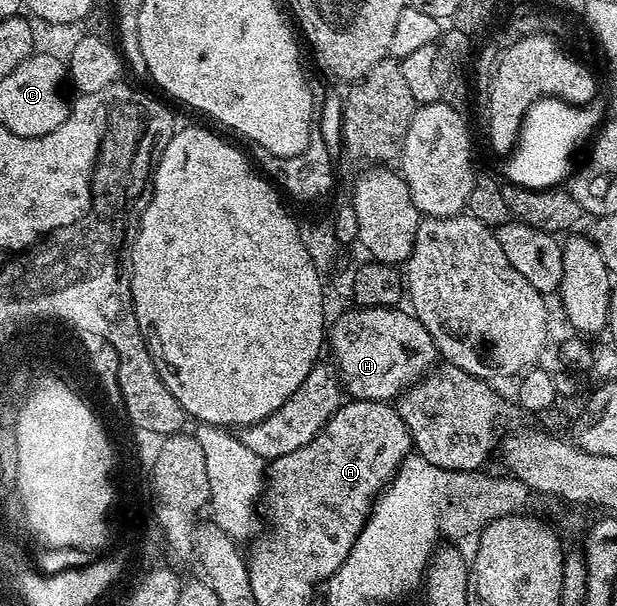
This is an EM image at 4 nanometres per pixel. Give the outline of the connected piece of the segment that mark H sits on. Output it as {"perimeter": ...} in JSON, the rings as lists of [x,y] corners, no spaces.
{"perimeter":[[[350,307],[329,326],[328,353],[334,356],[332,364],[343,390],[355,401],[393,402],[409,385],[422,380],[439,360],[436,343],[424,323],[402,307]]]}

